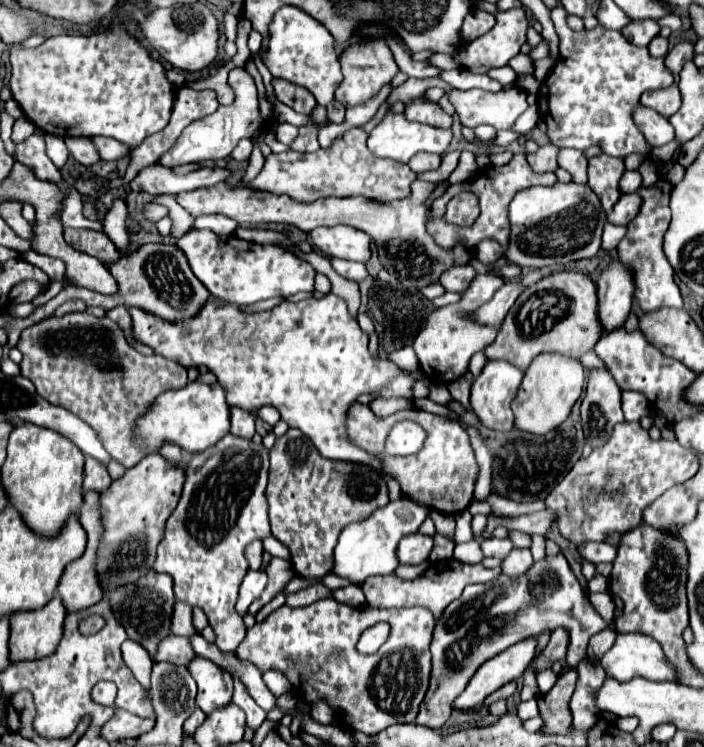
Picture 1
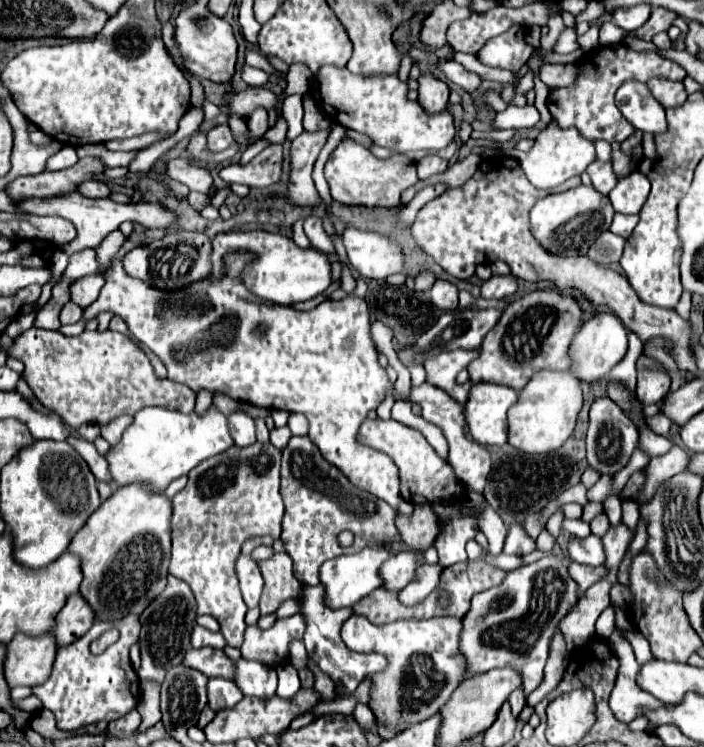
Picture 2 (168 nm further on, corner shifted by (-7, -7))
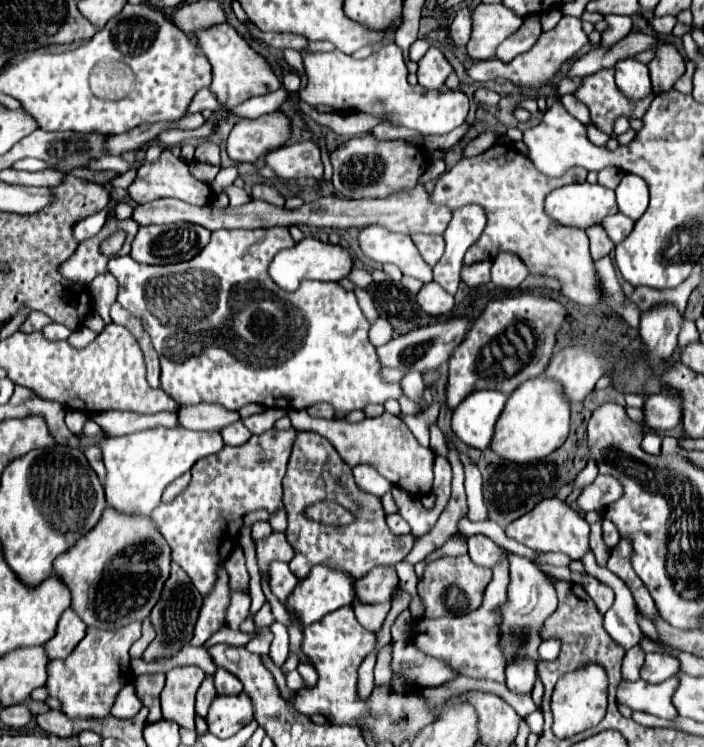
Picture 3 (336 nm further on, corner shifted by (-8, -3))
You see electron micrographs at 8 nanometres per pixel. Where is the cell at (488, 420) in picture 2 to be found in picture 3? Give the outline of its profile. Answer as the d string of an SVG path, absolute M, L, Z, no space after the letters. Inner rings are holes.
M475 391L453 411L451 431L465 445L487 449L493 427L505 407L507 397L499 391Z

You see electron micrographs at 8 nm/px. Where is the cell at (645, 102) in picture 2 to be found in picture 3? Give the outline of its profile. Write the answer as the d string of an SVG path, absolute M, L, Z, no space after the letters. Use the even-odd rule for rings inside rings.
M625 57L615 63L615 79L619 89L631 99L643 99L653 91L647 65L635 57Z

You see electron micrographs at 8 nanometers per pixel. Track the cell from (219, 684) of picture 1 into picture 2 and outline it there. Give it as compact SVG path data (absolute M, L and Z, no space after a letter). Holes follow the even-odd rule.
M208 679L208 705L214 711L230 709L242 701L242 691L230 679Z

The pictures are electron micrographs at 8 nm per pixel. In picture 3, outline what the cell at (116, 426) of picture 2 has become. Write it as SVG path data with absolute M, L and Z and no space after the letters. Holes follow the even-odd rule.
M105 411L93 415L95 423L113 435L127 435L137 433L151 427L175 427L177 415L175 413L157 413L157 415L139 415L139 413L123 413L123 411Z

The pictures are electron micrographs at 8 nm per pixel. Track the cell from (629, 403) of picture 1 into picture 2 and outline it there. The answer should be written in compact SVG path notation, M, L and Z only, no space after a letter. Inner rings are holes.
M638 373L638 385L636 385L636 399L642 407L660 403L670 387L670 377L666 373Z

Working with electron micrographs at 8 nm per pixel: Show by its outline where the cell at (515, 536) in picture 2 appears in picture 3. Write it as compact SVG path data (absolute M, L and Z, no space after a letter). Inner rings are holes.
M551 497L543 499L533 507L533 511L525 513L523 517L515 519L507 529L507 537L535 549L541 553L565 553L571 559L581 559L585 551L589 549L589 523L583 519L583 515L567 505L567 501Z

